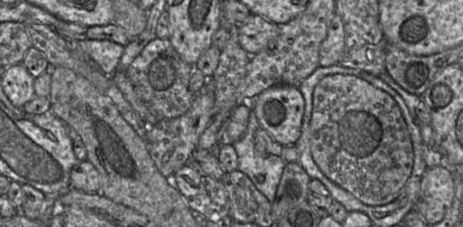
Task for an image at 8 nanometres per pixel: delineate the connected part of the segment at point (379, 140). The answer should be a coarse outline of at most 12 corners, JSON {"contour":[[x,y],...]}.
{"contour":[[354,75],[313,92],[321,172],[368,206],[414,164],[396,101]]}

